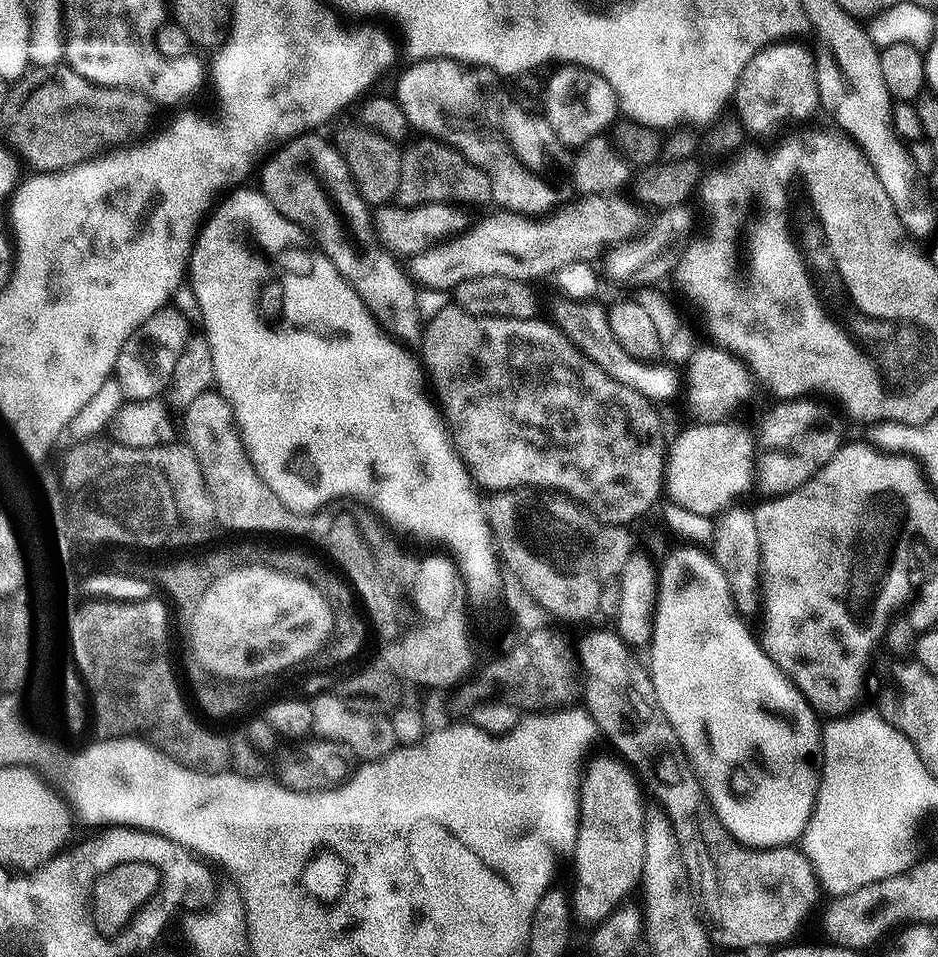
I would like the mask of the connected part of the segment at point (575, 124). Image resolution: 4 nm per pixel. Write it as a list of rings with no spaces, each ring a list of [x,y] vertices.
[[[560,66],[555,70],[557,72],[546,80],[542,115],[548,120],[551,135],[575,150],[590,138],[607,133],[613,127],[618,116],[618,101],[610,82],[589,68]]]

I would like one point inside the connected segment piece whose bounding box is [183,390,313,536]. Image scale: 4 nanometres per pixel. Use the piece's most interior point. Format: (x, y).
(243, 499)

